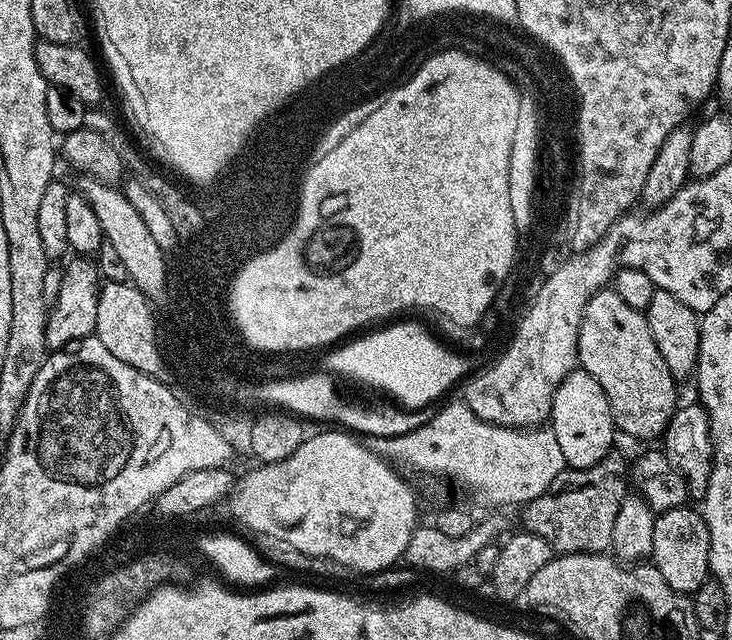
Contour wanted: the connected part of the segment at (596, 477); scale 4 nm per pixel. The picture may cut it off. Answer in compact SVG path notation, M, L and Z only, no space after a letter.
M616 452L608 453L594 466L588 468L565 468L550 482L550 486L538 498L534 498L529 504L523 505L524 524L523 531L538 534L538 538L546 538L550 542L555 553L604 552L607 551L613 540L614 523L618 509L624 501L626 489L626 473L628 466L622 457Z

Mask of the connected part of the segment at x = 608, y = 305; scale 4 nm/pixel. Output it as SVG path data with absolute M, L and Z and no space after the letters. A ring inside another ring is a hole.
M604 289L586 302L586 310L582 314L582 326L578 330L578 364L583 371L589 372L602 386L606 398L610 402L612 423L628 436L636 440L652 440L663 437L670 418L676 413L678 399L676 388L678 382L666 370L666 362L662 362L662 354L658 354L658 346L654 346L654 334L650 334L650 326L646 322L643 311L629 306L619 298L615 289Z

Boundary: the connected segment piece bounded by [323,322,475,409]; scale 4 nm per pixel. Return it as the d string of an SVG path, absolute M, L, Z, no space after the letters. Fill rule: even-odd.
M416 322L392 324L357 338L329 349L324 354L323 369L380 390L404 409L433 405L462 376L467 377L475 369L471 355L452 352Z

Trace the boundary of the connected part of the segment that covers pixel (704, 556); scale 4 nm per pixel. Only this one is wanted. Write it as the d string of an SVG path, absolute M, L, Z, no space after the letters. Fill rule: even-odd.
M692 506L659 513L654 522L654 546L650 560L656 565L658 574L666 578L666 582L675 592L697 592L710 576L710 530L703 515L697 509L695 512Z

